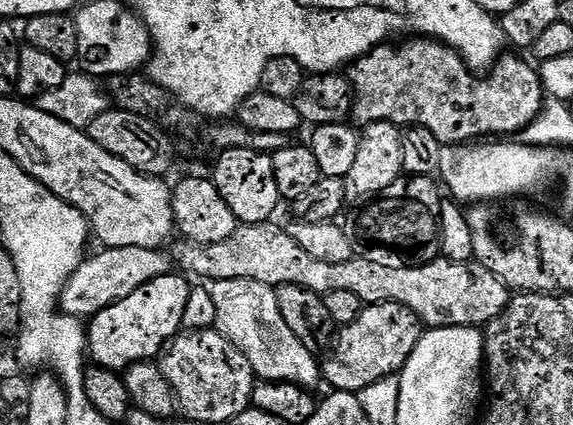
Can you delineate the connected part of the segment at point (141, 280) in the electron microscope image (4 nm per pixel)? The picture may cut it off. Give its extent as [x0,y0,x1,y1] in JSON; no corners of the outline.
[60,248,172,320]

